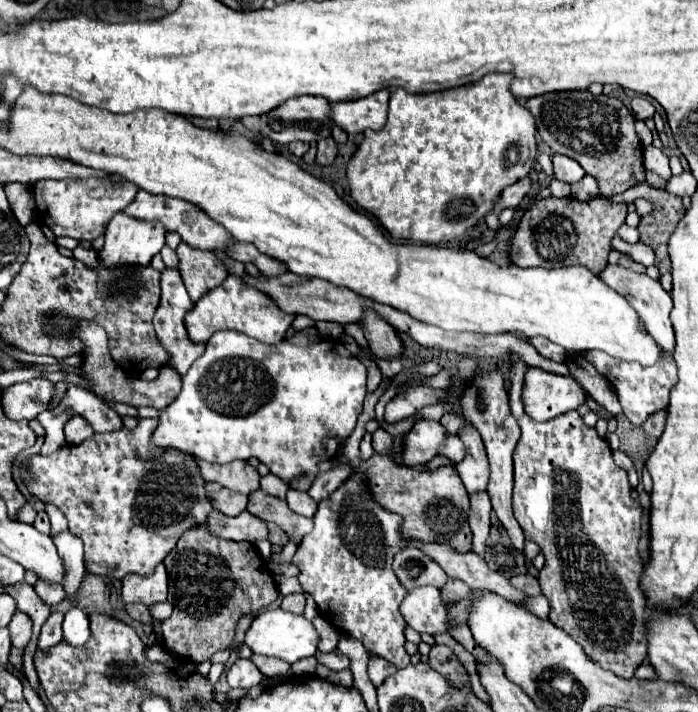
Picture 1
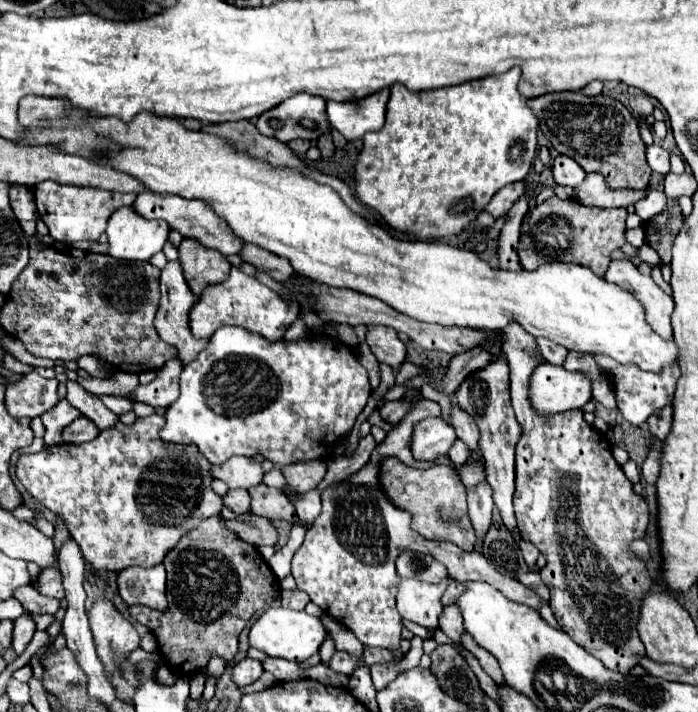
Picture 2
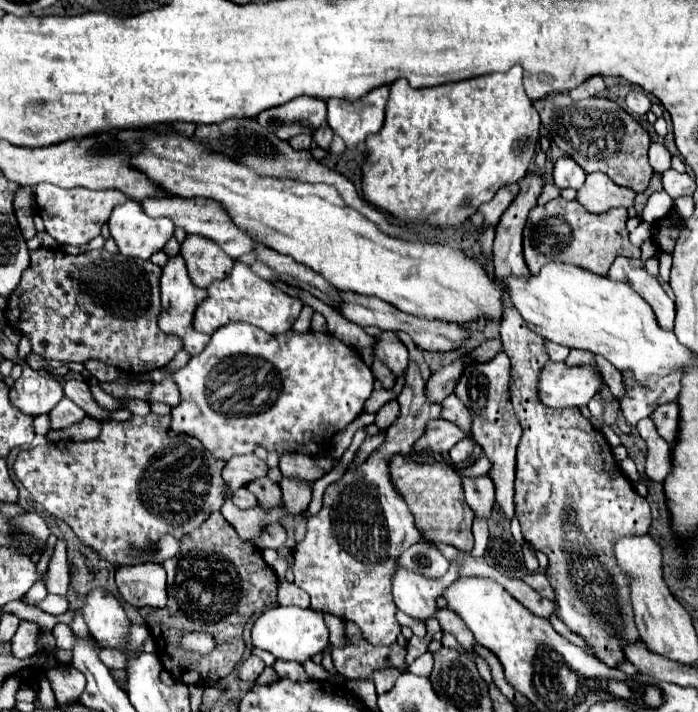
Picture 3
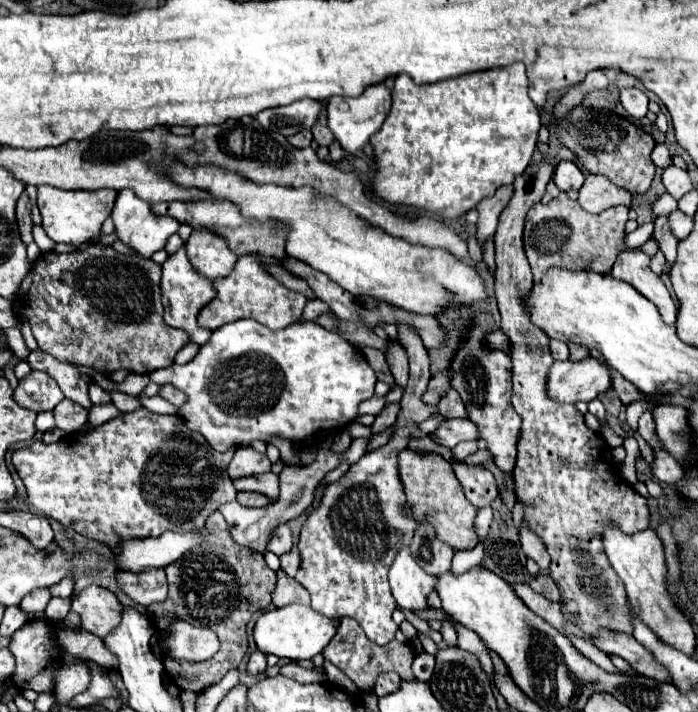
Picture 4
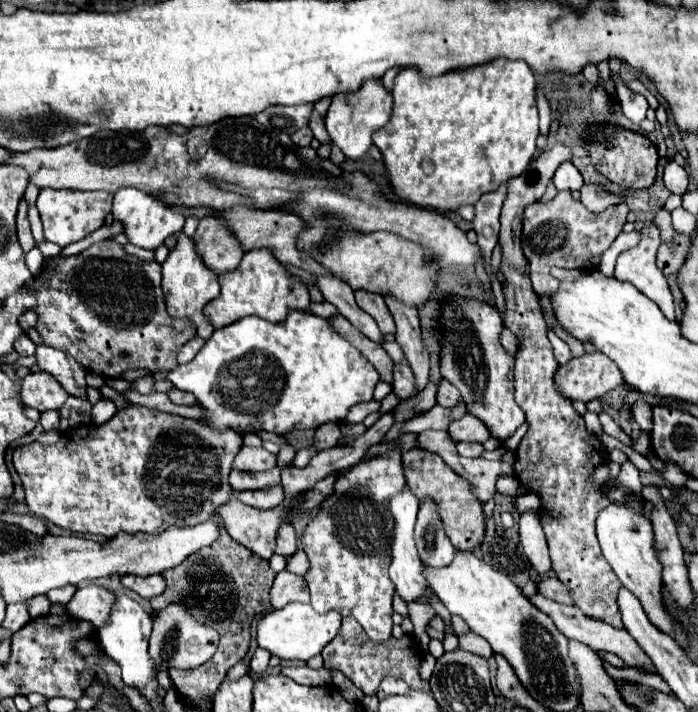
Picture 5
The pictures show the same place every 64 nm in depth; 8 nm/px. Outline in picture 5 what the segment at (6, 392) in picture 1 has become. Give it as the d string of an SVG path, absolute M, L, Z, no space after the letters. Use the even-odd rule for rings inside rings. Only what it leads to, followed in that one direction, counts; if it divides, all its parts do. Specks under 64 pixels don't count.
M32 372L22 380L20 400L22 404L44 410L58 410L66 402L68 394L48 372Z

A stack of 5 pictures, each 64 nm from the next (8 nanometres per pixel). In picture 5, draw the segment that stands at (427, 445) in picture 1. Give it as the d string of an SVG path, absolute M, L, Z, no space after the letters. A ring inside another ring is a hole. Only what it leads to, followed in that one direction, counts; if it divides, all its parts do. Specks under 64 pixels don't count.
M466 414L448 426L448 436L452 442L484 442L490 438L490 432L480 424L480 420Z

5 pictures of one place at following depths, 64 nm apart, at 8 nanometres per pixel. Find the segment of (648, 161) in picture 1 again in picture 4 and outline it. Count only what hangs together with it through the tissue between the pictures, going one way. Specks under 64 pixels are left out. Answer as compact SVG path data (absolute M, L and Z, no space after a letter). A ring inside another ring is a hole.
M656 144L654 150L652 150L652 160L654 160L656 166L666 168L670 164L670 152L668 152L668 148L664 144Z

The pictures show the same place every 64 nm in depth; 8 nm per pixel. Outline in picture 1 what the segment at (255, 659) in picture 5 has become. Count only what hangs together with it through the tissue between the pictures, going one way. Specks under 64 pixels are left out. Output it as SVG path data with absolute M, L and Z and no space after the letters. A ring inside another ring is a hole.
M236 660L228 670L226 678L230 688L244 688L244 690L258 686L262 682L260 670L250 660Z

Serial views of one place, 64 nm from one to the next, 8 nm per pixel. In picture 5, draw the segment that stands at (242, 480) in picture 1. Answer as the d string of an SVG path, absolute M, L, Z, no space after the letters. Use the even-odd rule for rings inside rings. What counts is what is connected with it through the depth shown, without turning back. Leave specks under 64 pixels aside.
M242 446L232 462L232 470L240 472L264 472L272 470L274 466L276 466L274 454L270 454L264 448L252 448L252 446Z

